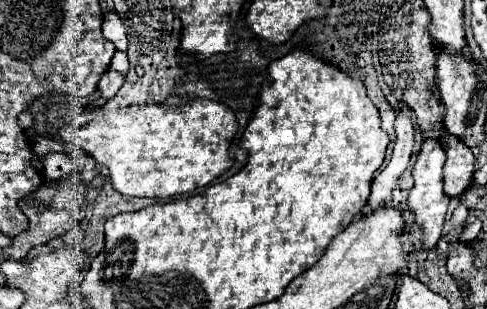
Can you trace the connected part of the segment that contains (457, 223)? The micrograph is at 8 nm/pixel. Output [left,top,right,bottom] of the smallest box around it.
[443,206,469,242]

